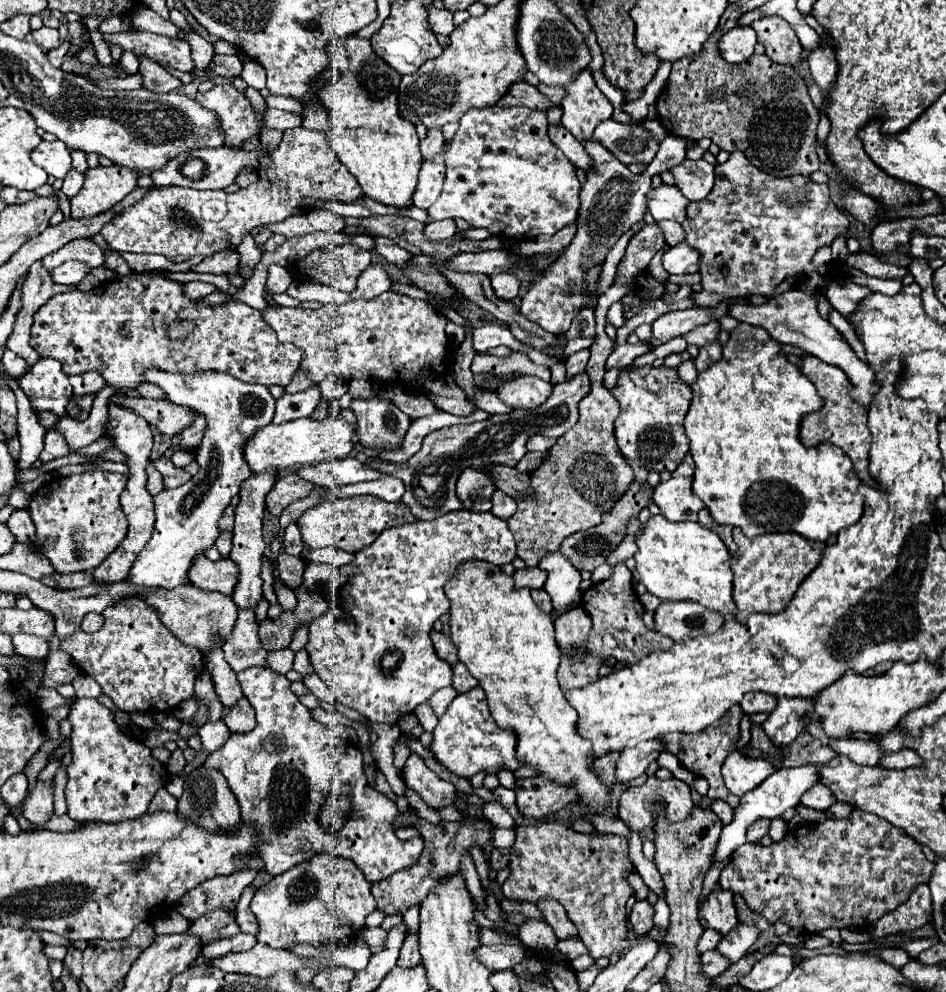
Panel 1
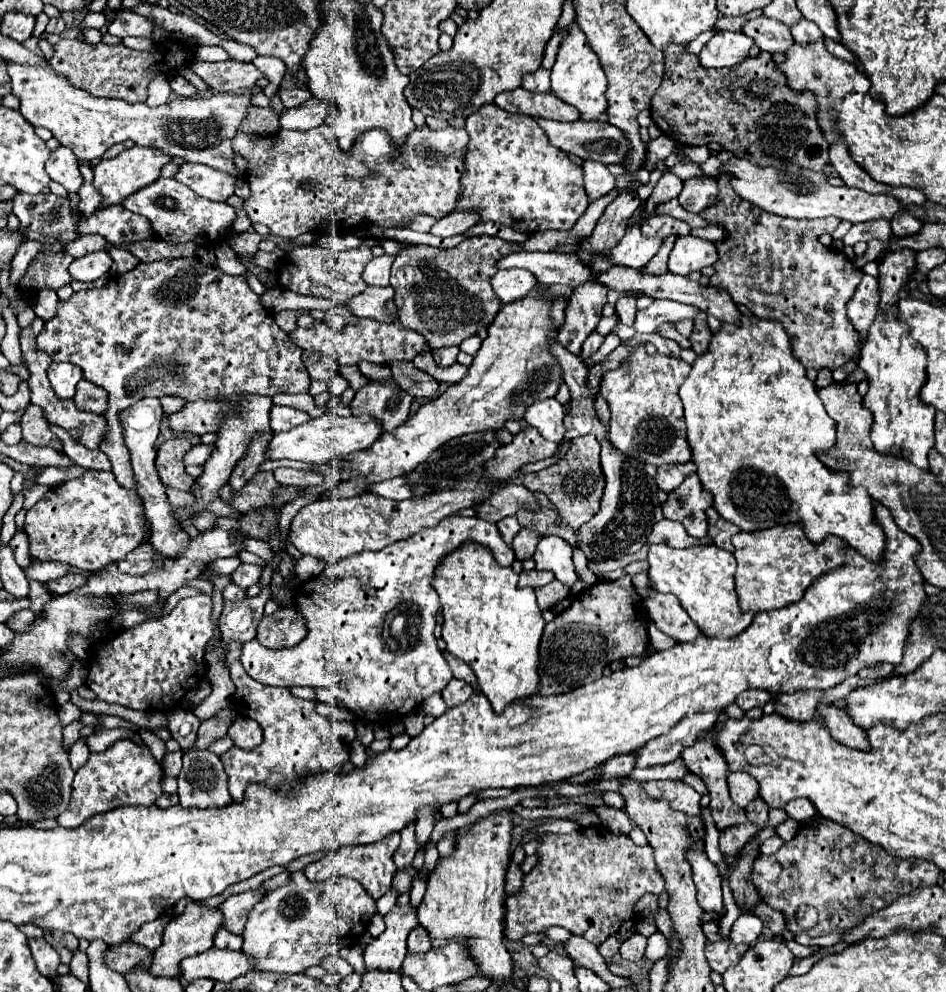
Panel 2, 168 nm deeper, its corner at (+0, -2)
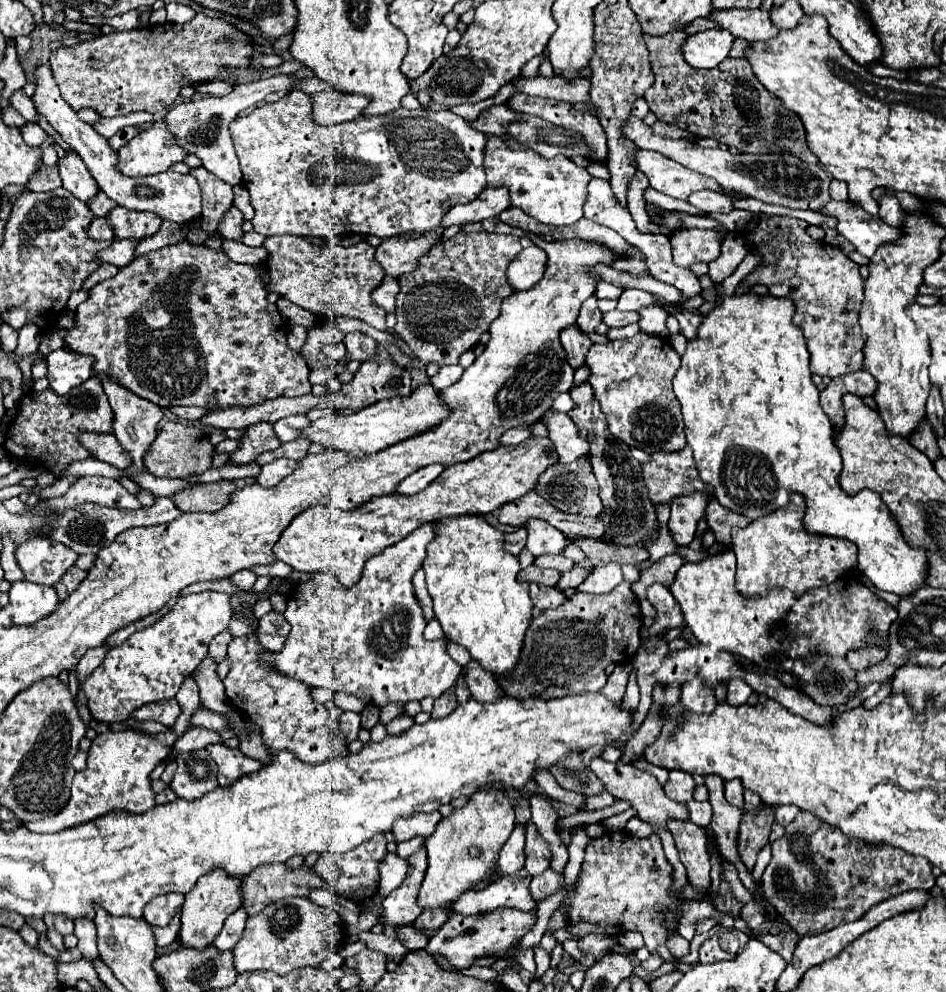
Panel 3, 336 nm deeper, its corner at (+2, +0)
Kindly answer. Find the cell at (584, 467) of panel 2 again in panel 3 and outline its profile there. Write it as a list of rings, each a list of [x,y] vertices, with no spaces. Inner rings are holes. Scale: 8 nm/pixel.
[[[578,458],[570,464],[554,464],[554,466],[548,466],[540,478],[538,478],[538,484],[534,486],[534,490],[542,496],[542,494],[550,494],[550,502],[562,510],[562,512],[568,512],[568,514],[582,514],[582,516],[598,516],[600,510],[602,510],[602,502],[600,502],[600,496],[598,496],[598,482],[594,478],[594,472],[592,472],[592,464],[588,458]]]

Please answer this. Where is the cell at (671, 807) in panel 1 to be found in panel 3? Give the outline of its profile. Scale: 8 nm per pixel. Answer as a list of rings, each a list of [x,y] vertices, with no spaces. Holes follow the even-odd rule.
[[[670,770],[670,776],[668,776],[668,782],[664,784],[664,792],[670,800],[674,802],[680,802],[680,804],[686,804],[692,800],[692,794],[694,794],[694,780],[688,772],[684,770]]]

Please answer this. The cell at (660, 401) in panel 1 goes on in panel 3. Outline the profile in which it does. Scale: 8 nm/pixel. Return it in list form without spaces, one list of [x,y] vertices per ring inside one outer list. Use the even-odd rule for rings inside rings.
[[[640,332],[634,338],[592,344],[586,364],[590,366],[588,382],[602,404],[614,438],[646,454],[676,452],[686,446],[680,404],[672,390],[672,380],[680,368],[680,356],[668,340]]]

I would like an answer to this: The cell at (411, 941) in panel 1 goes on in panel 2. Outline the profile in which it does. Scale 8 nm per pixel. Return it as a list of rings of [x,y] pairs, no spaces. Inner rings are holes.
[[[422,926],[414,928],[410,932],[410,936],[408,936],[408,950],[412,950],[412,952],[424,952],[424,950],[430,950],[430,948],[432,948],[432,942],[428,938],[428,932]]]

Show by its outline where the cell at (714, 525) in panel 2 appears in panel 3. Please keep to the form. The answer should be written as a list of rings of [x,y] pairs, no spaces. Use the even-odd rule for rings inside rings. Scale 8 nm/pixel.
[[[714,498],[708,502],[706,522],[716,536],[716,542],[724,544],[724,546],[730,546],[730,530],[732,528],[746,528],[750,524],[750,520],[746,520],[746,516],[738,516],[734,512],[722,508],[718,504],[718,500],[714,500]]]

